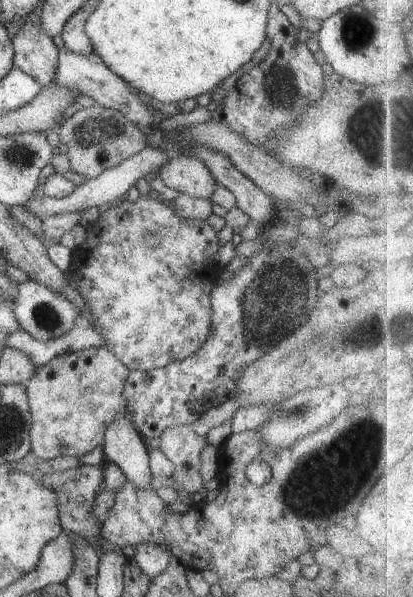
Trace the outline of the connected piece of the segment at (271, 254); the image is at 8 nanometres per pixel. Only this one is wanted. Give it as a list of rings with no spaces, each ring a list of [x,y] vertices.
[[[279,199],[274,200],[274,206],[277,210],[276,219],[262,231],[258,230],[259,240],[263,242],[261,252],[247,257],[248,263],[236,270],[223,284],[213,282],[210,292],[212,327],[202,347],[183,360],[151,369],[149,372],[135,369],[128,374],[124,384],[125,414],[129,416],[144,440],[159,438],[169,427],[192,425],[210,408],[220,407],[233,397],[238,391],[237,381],[240,374],[282,337],[289,335],[297,326],[303,324],[315,308],[319,292],[316,267],[307,259],[303,250],[295,246],[295,240],[300,235],[298,229],[300,213],[287,208]]]

